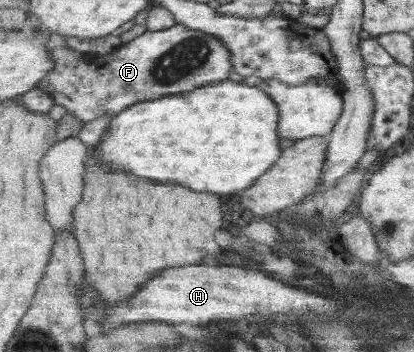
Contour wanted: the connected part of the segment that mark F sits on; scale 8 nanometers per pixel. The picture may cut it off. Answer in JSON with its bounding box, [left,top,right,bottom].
[37,24,233,124]

